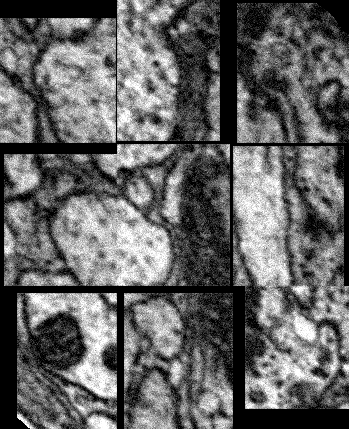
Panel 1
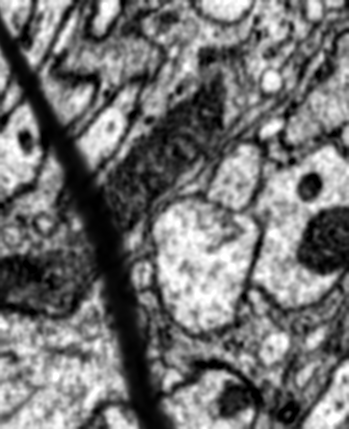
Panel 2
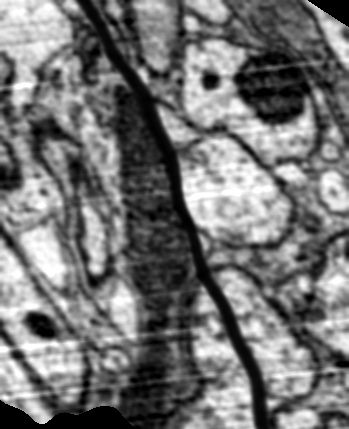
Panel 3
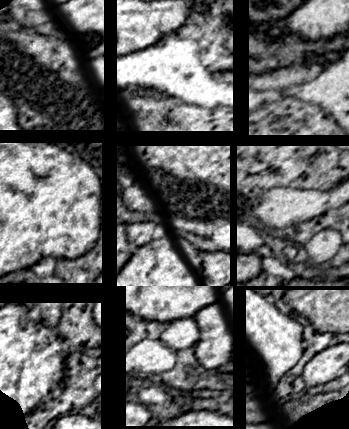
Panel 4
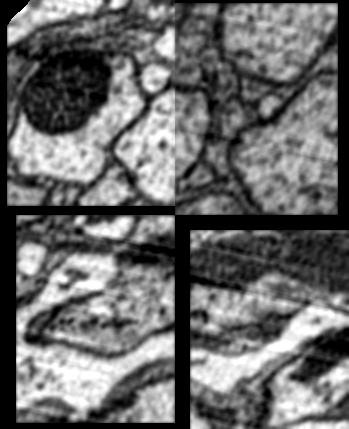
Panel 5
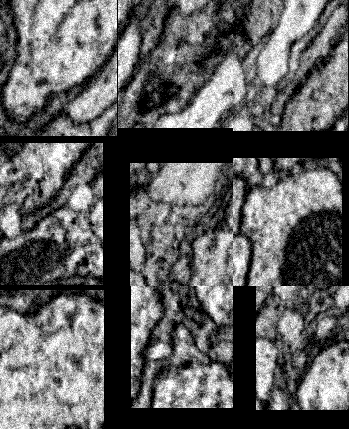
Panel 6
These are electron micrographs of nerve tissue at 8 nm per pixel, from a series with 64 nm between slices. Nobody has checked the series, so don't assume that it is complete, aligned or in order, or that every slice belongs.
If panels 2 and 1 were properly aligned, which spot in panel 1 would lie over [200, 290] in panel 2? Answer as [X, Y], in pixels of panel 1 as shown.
[94, 228]

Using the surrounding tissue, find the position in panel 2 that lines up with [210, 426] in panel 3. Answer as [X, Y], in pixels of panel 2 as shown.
[33, 339]

